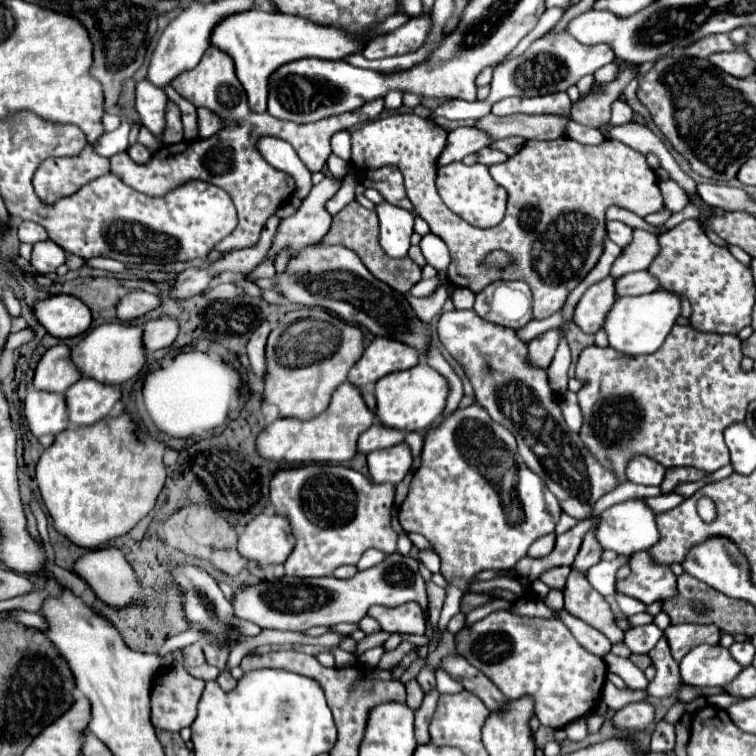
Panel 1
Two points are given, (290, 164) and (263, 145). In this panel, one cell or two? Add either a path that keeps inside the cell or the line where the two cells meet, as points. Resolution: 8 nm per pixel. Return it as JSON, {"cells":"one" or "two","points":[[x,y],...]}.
{"cells":"one","points":[[280,150]]}

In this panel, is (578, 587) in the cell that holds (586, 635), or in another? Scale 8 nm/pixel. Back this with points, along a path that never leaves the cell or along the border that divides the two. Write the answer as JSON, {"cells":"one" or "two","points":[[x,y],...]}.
{"cells":"two","points":[[564,608],[572,616],[580,618],[586,624],[602,632],[614,644]]}

